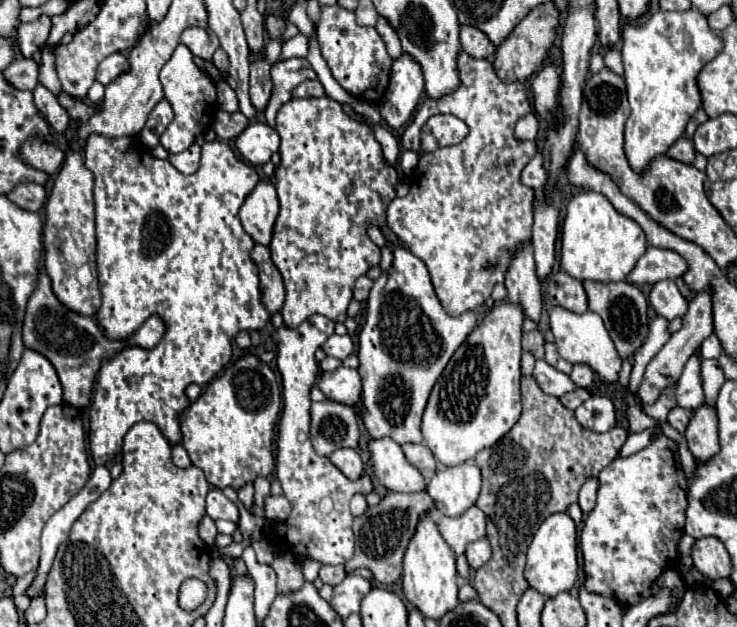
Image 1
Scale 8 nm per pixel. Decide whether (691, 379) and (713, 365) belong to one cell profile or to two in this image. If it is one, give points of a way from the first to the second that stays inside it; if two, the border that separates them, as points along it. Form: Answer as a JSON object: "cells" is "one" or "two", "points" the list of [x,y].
{"cells":"two","points":[[703,364],[701,366],[701,374],[703,381],[703,390],[705,393],[704,403]]}

